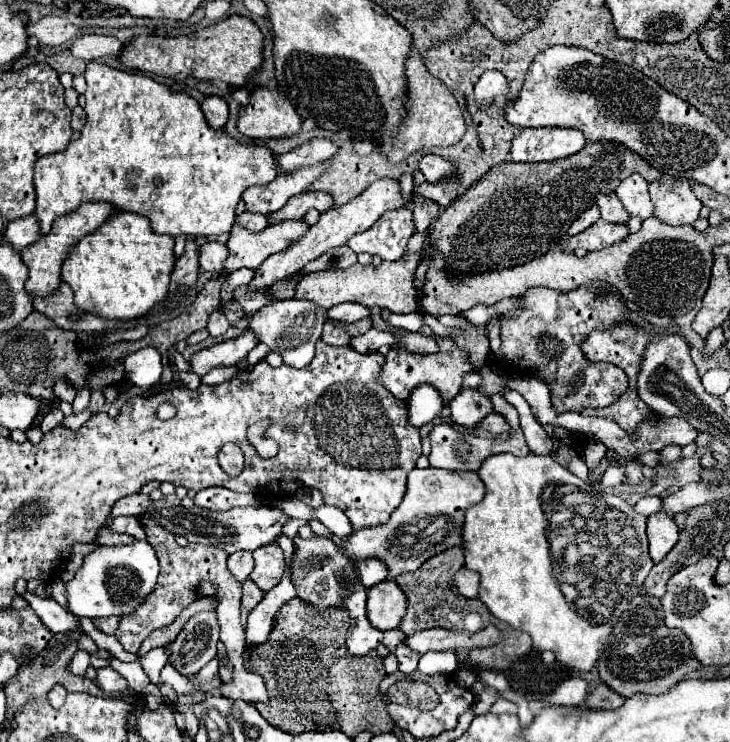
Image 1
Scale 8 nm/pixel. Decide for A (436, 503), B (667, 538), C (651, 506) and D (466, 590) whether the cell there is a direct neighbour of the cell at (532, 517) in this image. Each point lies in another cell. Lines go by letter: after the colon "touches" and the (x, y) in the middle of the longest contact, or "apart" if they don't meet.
A: touches (470, 505)
B: touches (647, 537)
C: touches (642, 513)
D: touches (479, 578)

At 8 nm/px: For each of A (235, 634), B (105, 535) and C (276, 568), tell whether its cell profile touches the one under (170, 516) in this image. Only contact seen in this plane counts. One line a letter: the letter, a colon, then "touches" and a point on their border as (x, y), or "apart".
A: touches (210, 544)
B: apart
C: touches (263, 546)

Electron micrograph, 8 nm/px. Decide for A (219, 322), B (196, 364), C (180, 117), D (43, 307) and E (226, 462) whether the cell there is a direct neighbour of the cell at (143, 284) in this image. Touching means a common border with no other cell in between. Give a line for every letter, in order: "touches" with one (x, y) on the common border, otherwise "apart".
A: apart
B: apart
C: touches (148, 222)
D: touches (87, 310)
E: apart

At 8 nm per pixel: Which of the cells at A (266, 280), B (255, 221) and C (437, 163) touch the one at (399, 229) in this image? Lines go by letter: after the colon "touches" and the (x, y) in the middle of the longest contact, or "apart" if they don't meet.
A: touches (374, 223)
B: apart
C: apart

